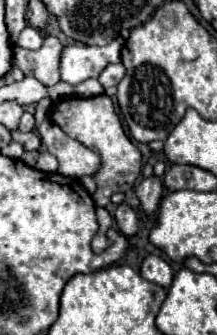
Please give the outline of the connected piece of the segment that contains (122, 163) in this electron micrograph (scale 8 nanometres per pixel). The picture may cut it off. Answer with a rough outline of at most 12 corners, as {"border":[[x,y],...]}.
{"border":[[106,94],[64,98],[50,116],[100,154],[96,206],[134,186],[142,156]]}

